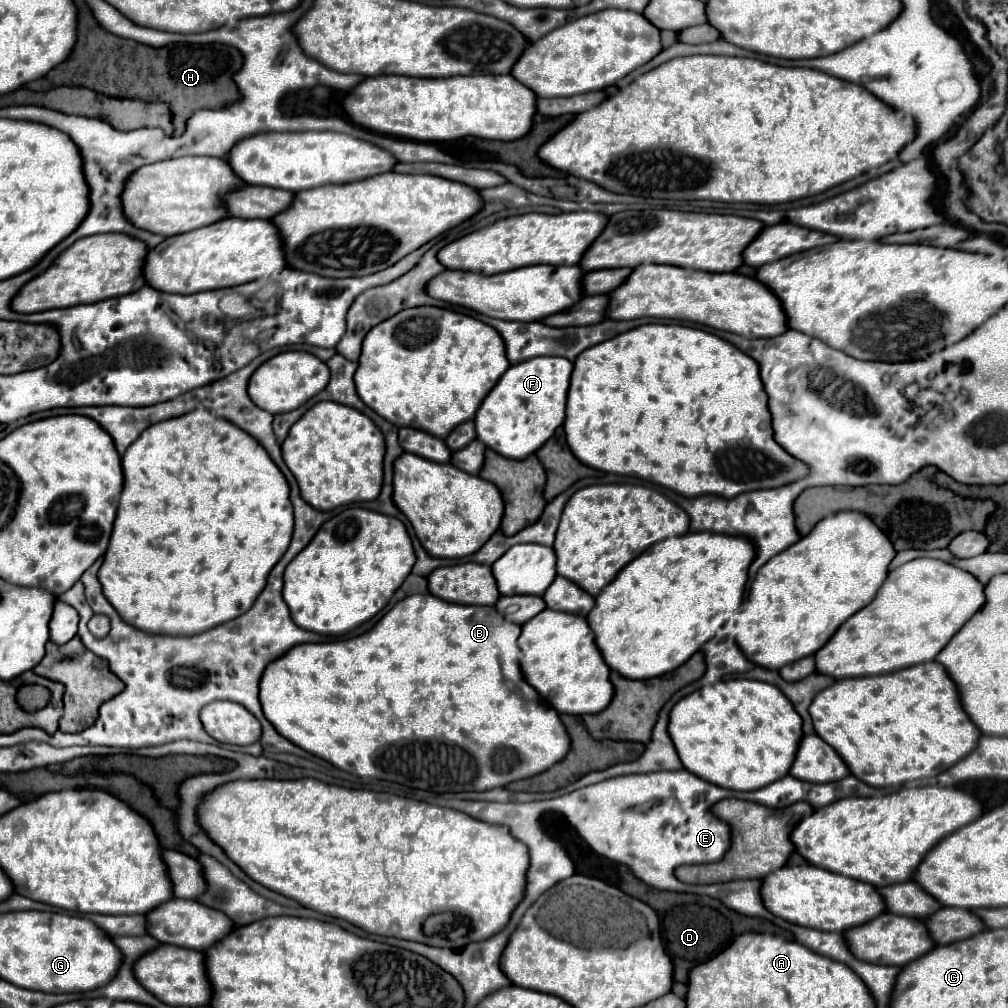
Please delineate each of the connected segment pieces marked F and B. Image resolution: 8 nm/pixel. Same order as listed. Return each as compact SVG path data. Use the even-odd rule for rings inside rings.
M533 357L511 365L475 415L477 439L509 459L525 459L535 453L565 419L571 371L573 363L565 357Z
M411 595L399 601L387 615L381 617L381 621L365 635L353 637L347 641L335 641L335 643L305 643L295 645L285 657L279 657L277 661L271 661L261 677L261 691L259 701L263 707L265 717L269 717L271 725L289 741L297 743L301 749L329 761L337 769L343 769L347 773L353 773L357 777L373 777L373 779L385 779L393 783L401 783L415 789L429 789L433 793L447 793L447 791L487 791L495 789L519 779L527 779L533 775L539 775L559 763L567 751L569 751L569 735L555 713L551 705L545 705L541 697L525 683L521 671L519 671L519 639L521 627L517 623L511 623L505 619L503 613L499 613L495 607L477 607L477 605L457 605L447 603L433 595ZM503 751L513 751L515 761L497 761L497 755Z

